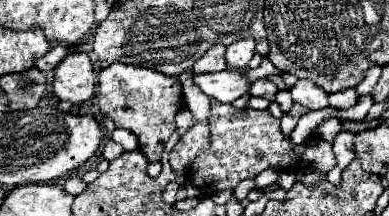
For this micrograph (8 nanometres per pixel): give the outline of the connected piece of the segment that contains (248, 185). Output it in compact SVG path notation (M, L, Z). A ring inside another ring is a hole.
M246 179L241 181L234 190L233 197L237 200L242 200L247 197L248 193L256 188L254 179Z

